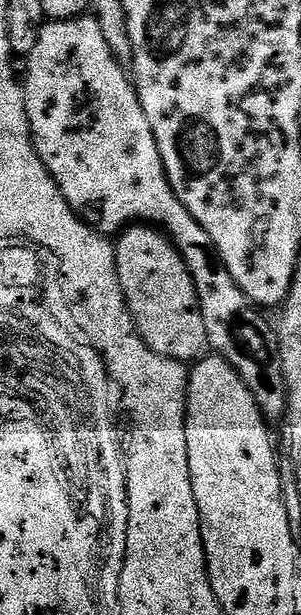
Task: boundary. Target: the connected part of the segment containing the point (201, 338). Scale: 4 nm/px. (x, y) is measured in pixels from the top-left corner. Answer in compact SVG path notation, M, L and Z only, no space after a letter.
M133 225L125 227L120 232L114 246L116 248L118 281L122 285L121 295L126 297L132 320L142 337L142 341L146 341L146 345L151 351L167 359L176 359L185 365L199 360L208 347L206 325L202 321L194 281L186 269L186 261L182 261L178 249L172 244L172 240L155 226Z

